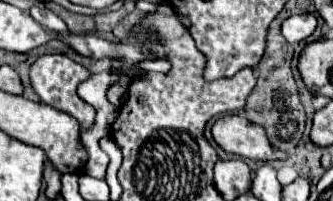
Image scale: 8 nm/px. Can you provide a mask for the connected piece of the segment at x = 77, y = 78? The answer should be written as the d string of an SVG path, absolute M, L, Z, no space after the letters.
M44 54L44 56L38 56L38 60L30 66L30 84L44 104L72 114L80 122L80 128L88 130L94 124L96 110L92 106L86 106L86 102L82 102L82 98L78 98L76 90L84 82L84 78L90 78L90 74L92 72L88 68L70 60L64 54Z

